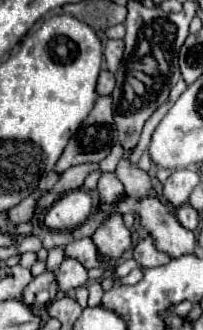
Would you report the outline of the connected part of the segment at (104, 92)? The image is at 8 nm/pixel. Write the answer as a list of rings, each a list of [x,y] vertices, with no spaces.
[[[102,70],[98,76],[98,86],[96,86],[96,94],[98,96],[108,96],[114,90],[114,76],[108,70]]]

